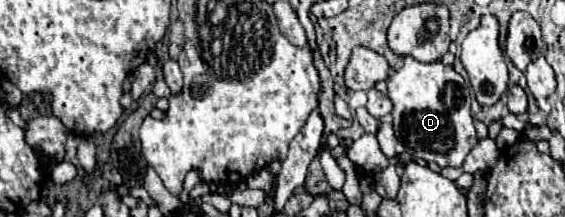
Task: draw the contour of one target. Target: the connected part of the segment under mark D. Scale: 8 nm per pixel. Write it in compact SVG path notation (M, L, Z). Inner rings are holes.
M406 56L404 66L388 78L388 96L394 104L392 124L396 138L414 158L434 162L440 168L460 168L464 158L478 144L474 118L470 114L470 88L452 66L444 66L442 62L422 64Z

